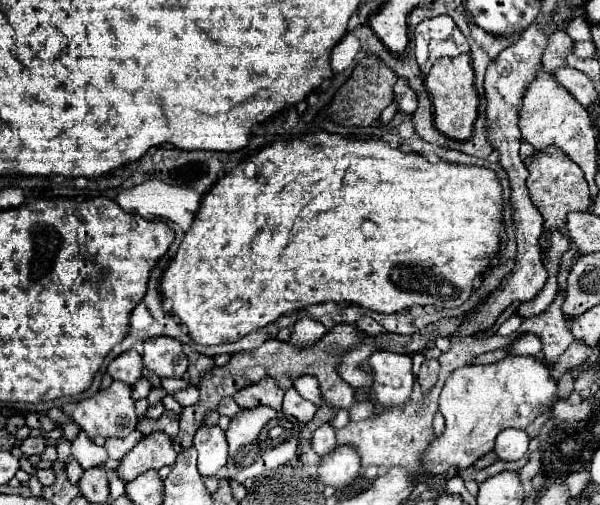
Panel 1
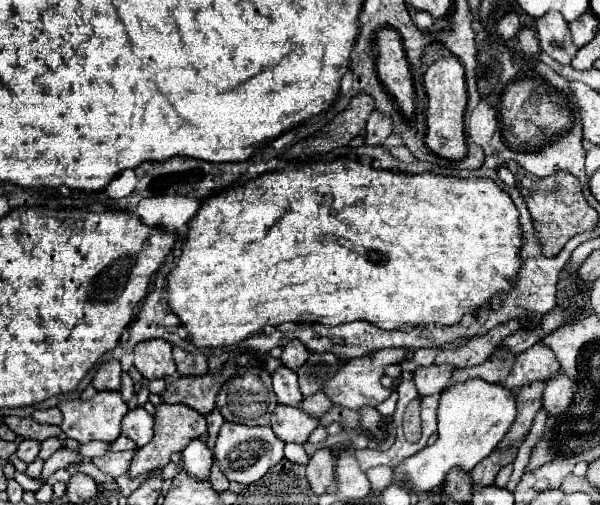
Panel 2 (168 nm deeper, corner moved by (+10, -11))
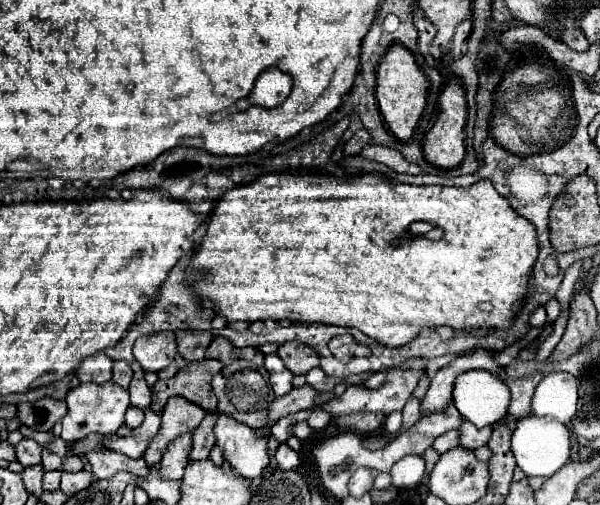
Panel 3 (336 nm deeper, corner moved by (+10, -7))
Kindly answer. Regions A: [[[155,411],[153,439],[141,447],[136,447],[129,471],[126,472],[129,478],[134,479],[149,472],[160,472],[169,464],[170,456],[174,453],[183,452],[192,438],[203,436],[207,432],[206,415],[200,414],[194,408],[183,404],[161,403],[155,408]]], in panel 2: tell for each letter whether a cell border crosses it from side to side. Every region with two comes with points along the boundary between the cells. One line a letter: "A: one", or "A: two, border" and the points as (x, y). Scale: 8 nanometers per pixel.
A: one

